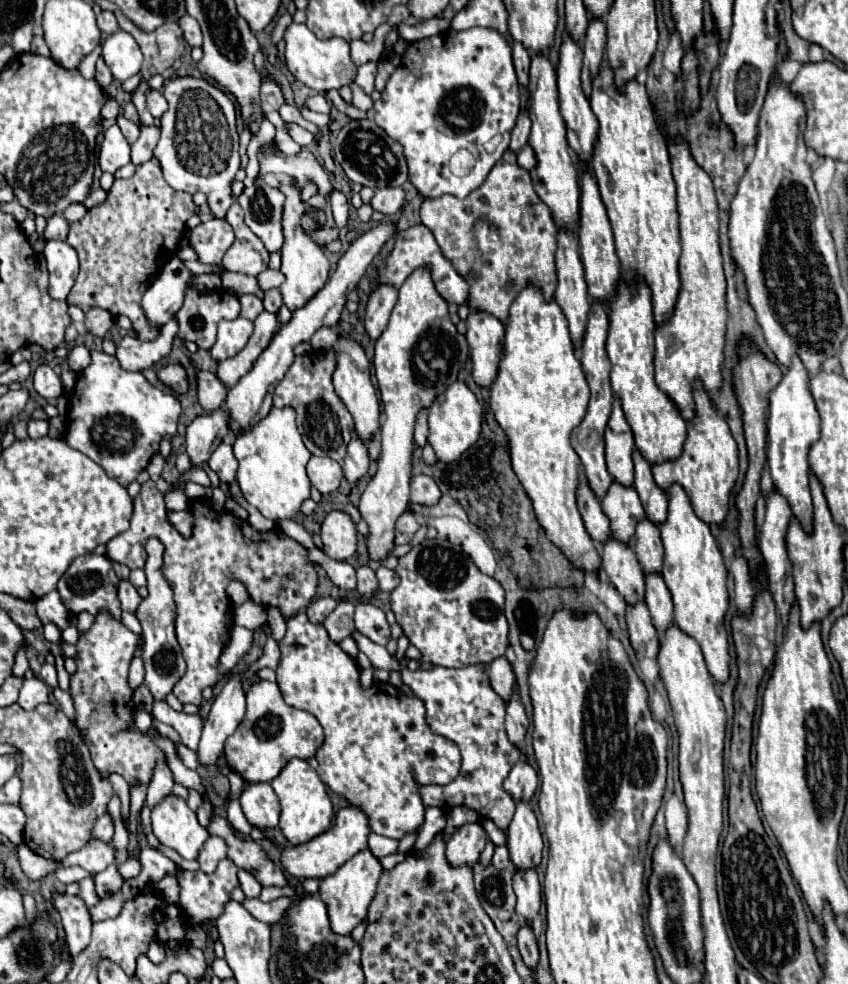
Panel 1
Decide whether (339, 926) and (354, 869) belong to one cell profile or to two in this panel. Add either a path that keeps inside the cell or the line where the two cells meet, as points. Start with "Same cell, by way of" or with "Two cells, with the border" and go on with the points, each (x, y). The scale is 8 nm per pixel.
Same cell, by way of (352, 897)

